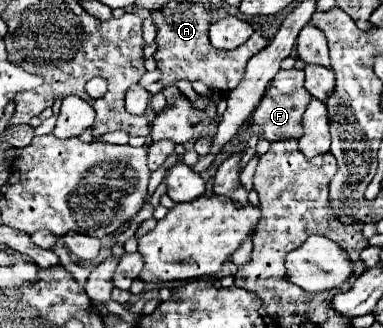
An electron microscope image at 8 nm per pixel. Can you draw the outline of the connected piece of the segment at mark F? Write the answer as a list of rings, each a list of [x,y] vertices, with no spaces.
[[[298,68],[292,70],[280,70],[274,80],[268,84],[268,90],[256,110],[252,112],[252,124],[250,132],[256,134],[262,140],[276,142],[286,138],[300,138],[302,136],[302,114],[310,102],[310,92],[304,88],[304,72]]]

